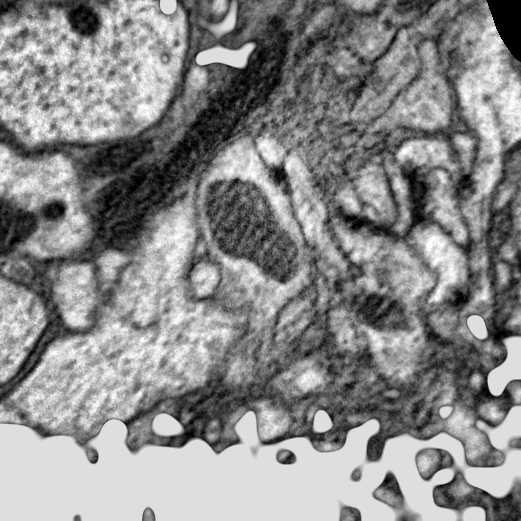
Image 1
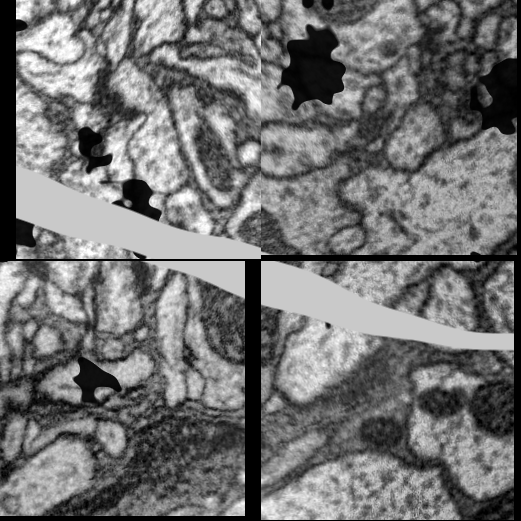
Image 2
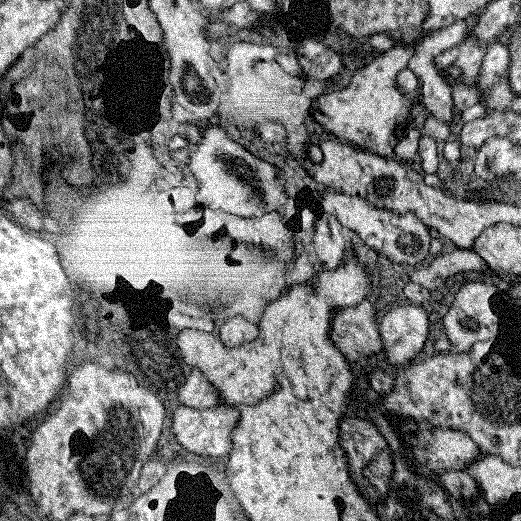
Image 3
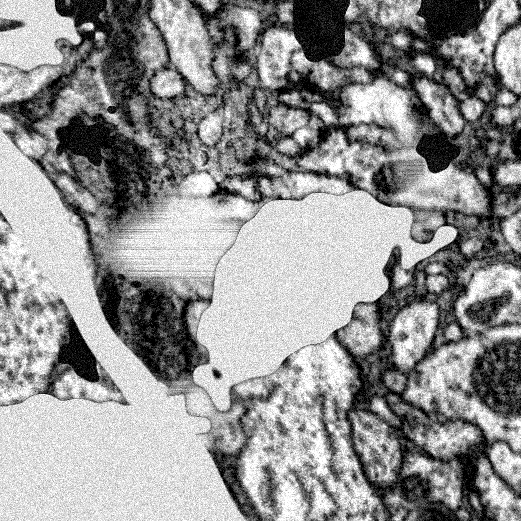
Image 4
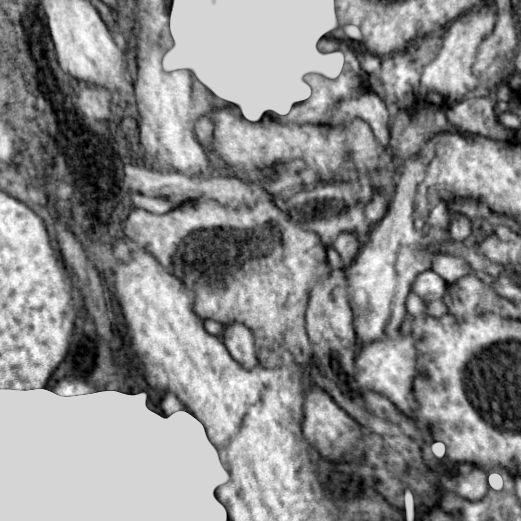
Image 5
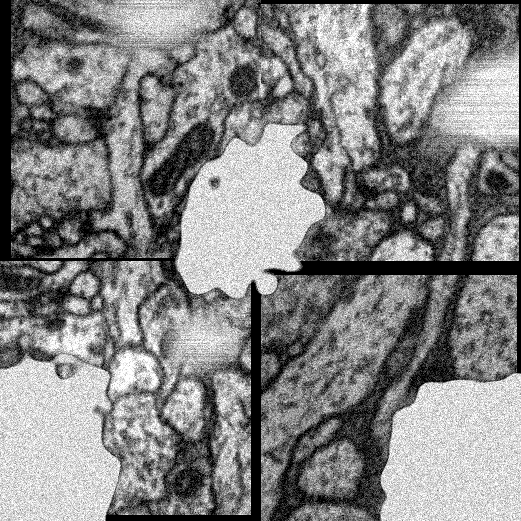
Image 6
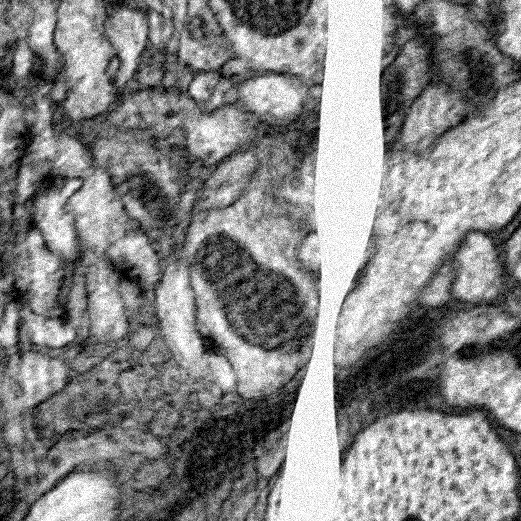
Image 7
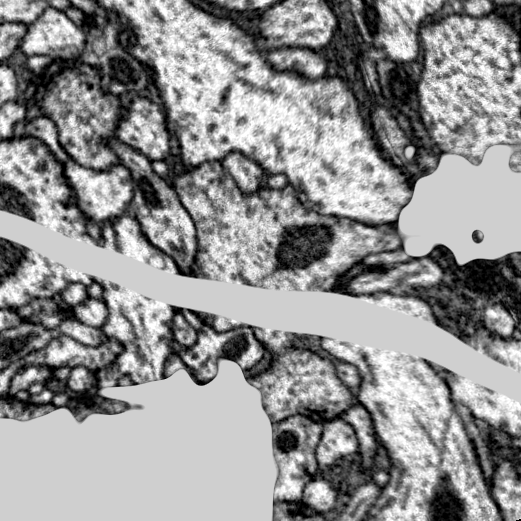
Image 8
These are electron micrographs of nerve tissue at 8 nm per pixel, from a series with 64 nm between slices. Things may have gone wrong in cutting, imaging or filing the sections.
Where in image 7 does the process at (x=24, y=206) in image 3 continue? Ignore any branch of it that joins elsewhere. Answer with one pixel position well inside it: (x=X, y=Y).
(x=269, y=464)

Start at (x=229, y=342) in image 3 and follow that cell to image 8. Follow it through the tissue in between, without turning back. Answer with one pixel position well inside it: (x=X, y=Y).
(x=246, y=175)

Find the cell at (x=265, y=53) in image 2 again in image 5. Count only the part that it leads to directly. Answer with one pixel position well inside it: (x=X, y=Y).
(x=416, y=306)

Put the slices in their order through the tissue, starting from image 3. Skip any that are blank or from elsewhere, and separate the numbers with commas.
3, 4, 1, 7, 2, 5, 8, 6

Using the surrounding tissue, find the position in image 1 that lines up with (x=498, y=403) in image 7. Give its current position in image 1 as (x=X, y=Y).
(x=8, y=162)

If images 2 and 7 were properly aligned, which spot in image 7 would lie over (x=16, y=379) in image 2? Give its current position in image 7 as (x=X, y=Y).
(x=13, y=420)

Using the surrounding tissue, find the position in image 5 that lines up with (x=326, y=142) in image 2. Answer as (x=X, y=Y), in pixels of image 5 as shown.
(x=336, y=337)

